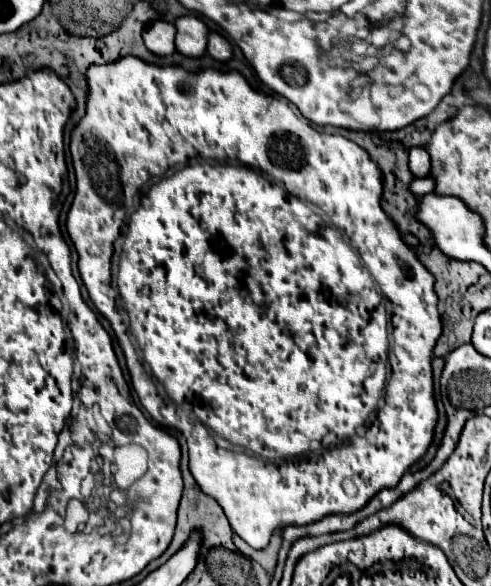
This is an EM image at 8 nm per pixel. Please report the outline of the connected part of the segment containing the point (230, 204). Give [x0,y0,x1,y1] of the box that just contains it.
[66,56,442,550]

